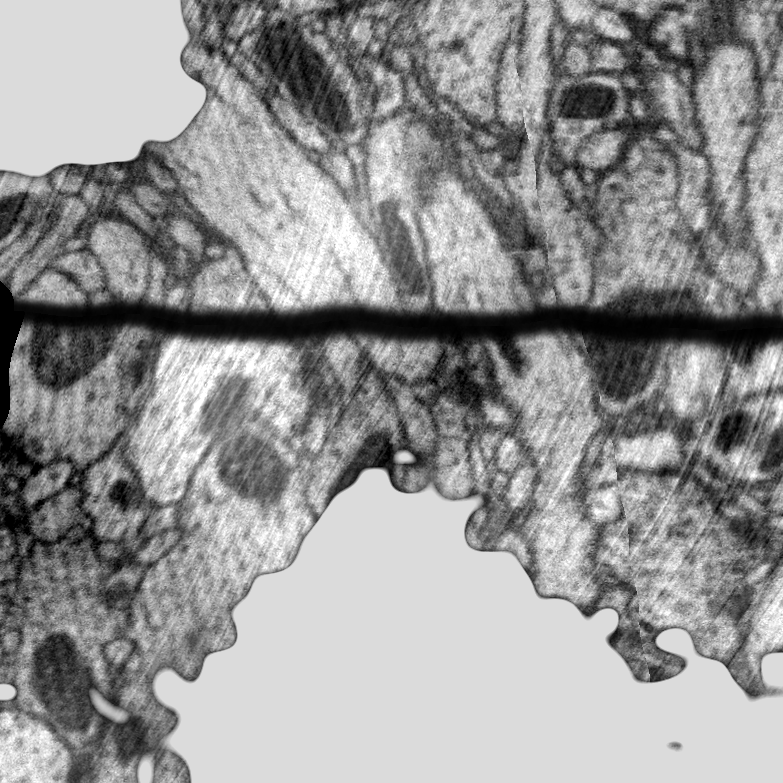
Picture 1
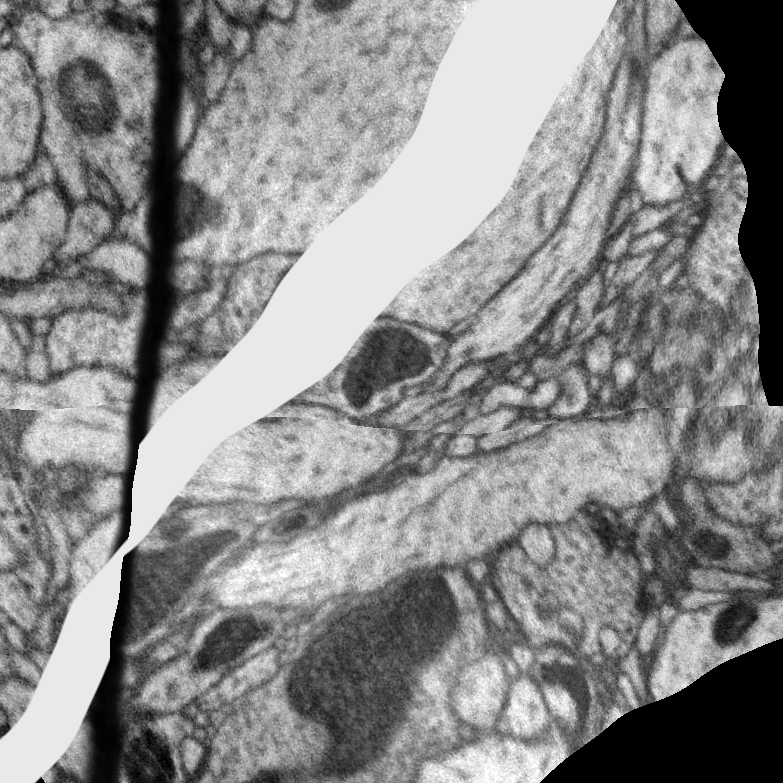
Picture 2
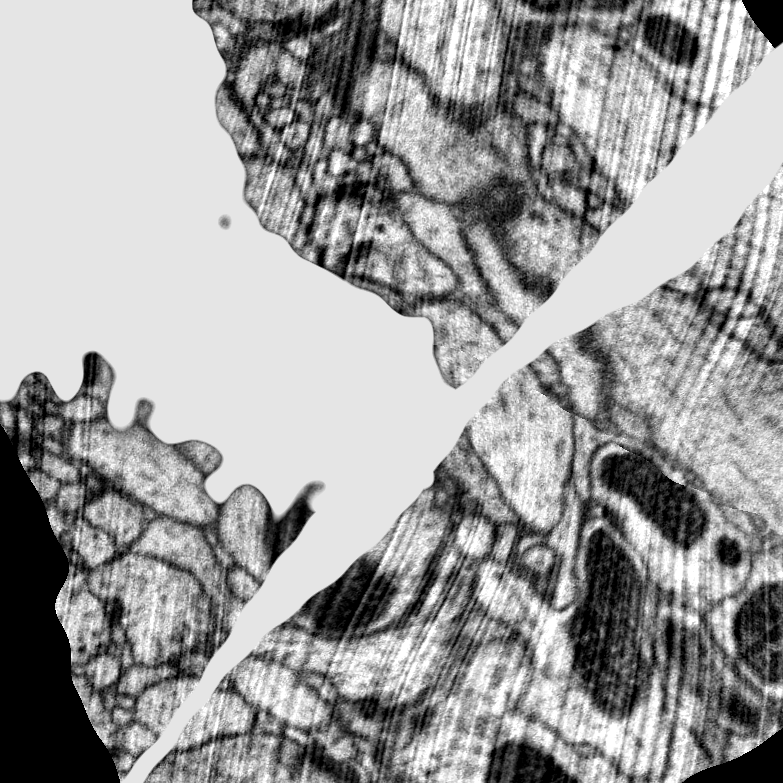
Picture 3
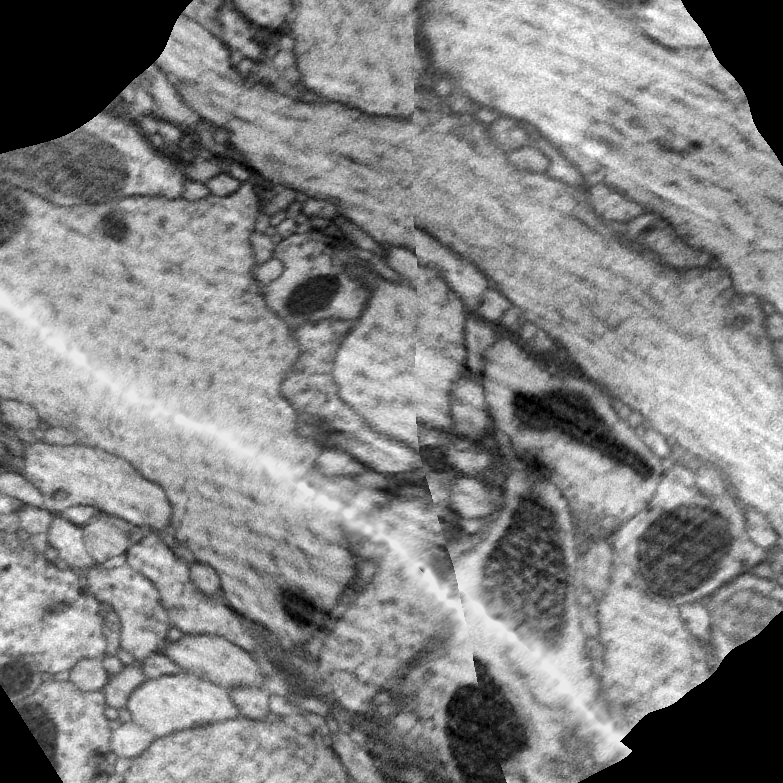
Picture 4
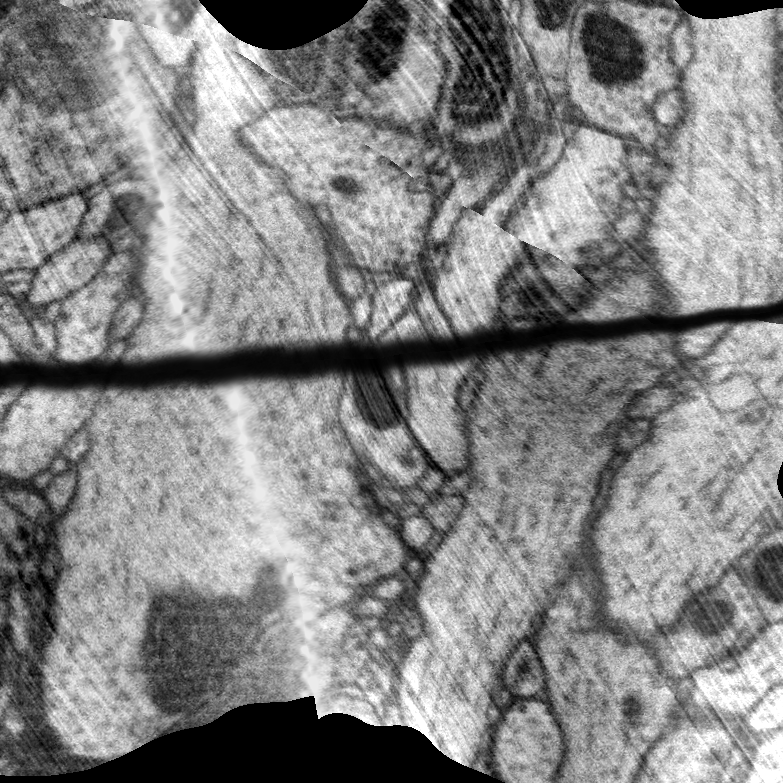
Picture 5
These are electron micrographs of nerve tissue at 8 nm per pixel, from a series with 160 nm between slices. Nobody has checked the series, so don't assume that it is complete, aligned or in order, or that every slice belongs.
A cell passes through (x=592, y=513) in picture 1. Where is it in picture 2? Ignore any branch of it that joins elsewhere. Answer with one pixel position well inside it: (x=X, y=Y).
(x=536, y=542)

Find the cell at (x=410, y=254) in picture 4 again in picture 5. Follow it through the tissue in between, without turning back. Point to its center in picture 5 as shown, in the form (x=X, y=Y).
(x=566, y=212)

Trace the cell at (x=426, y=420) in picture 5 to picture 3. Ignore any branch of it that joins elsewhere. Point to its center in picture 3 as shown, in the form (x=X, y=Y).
(x=516, y=414)

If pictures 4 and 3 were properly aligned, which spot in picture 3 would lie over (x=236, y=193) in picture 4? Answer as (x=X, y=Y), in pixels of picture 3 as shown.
(x=298, y=138)

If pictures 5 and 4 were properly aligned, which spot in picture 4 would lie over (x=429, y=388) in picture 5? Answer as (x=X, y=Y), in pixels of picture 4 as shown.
(x=375, y=282)

